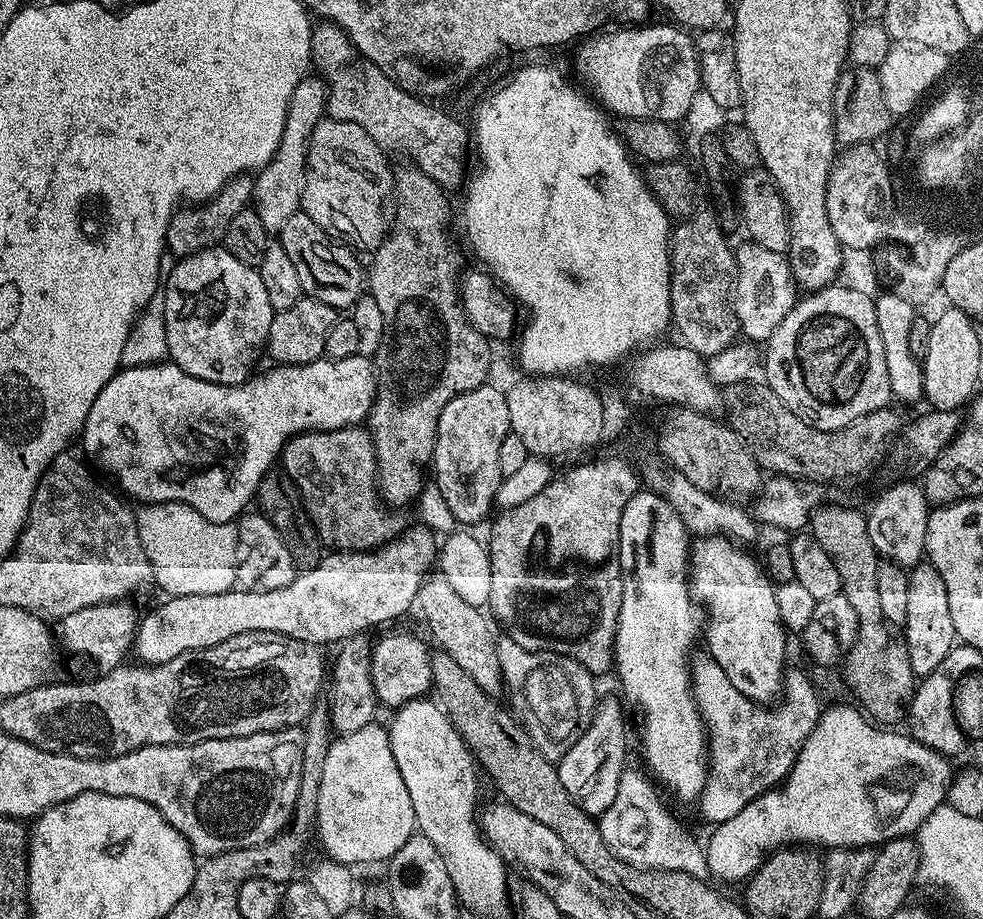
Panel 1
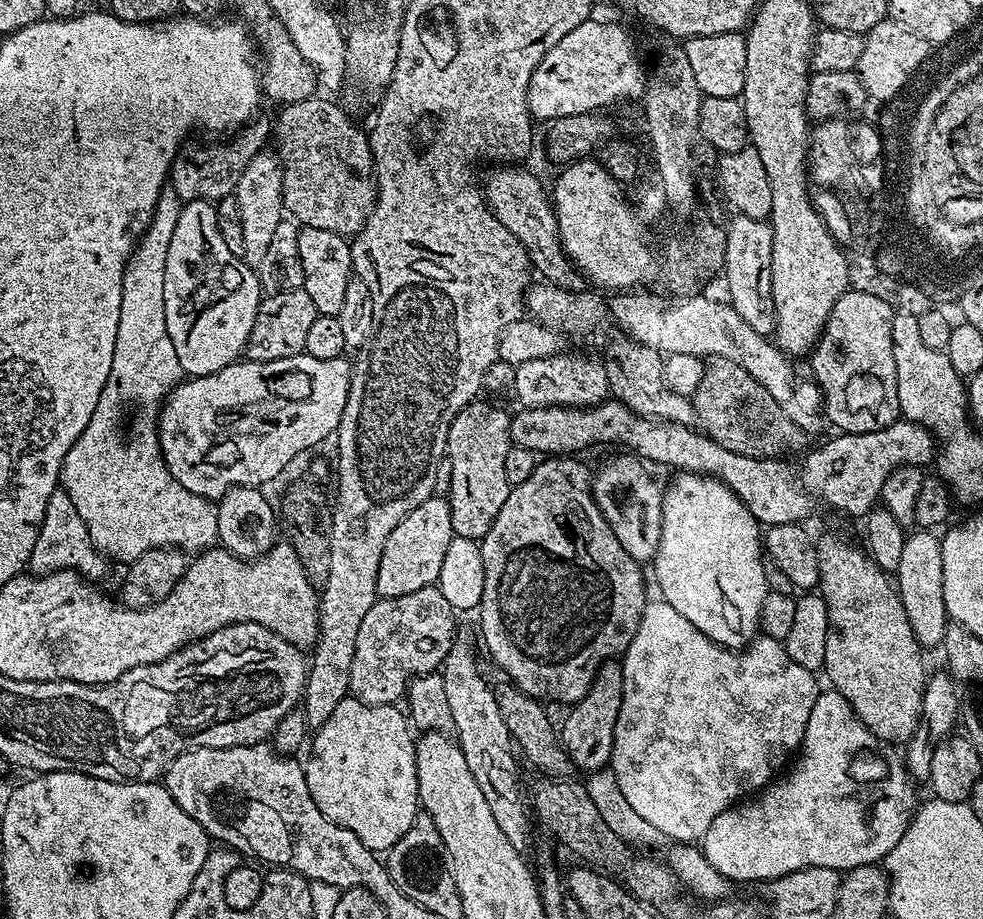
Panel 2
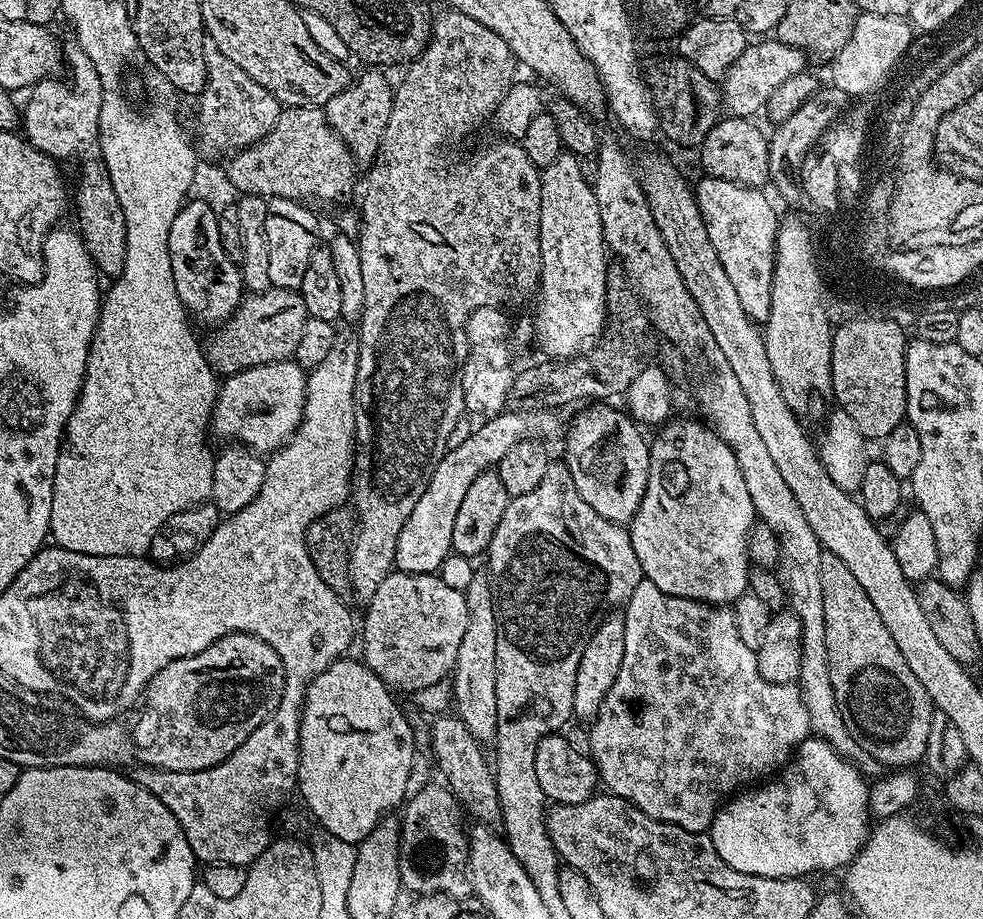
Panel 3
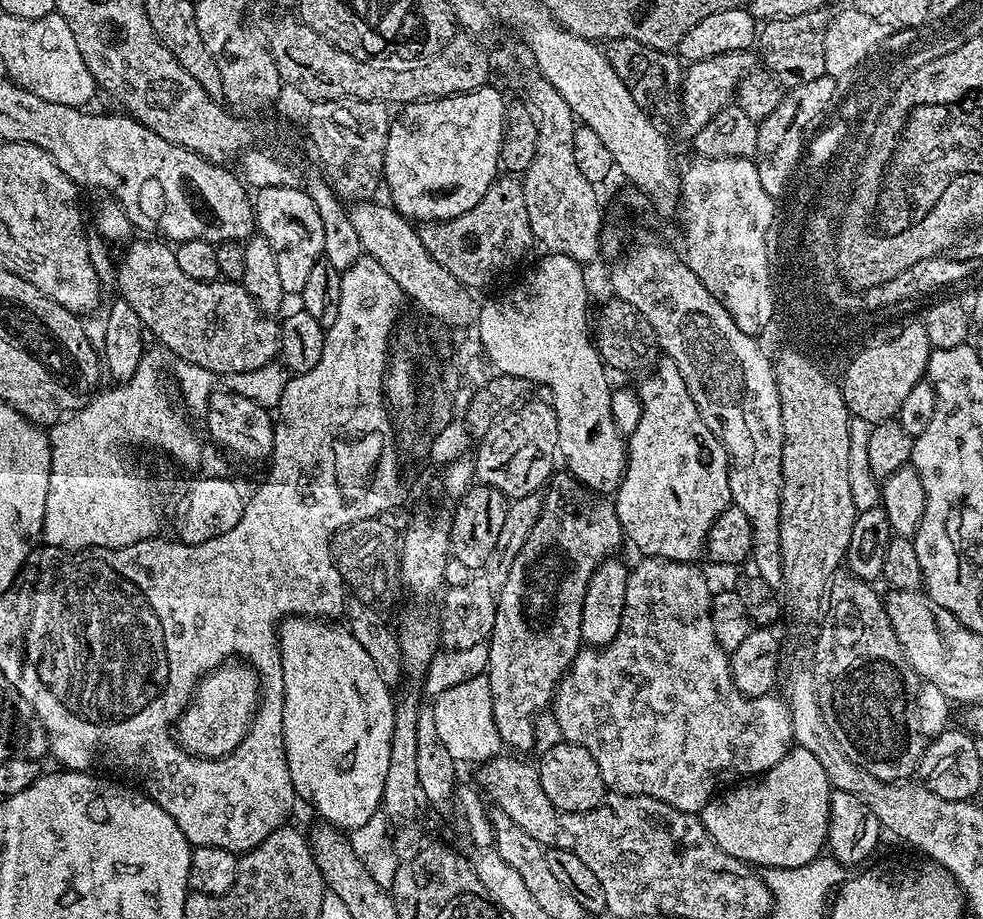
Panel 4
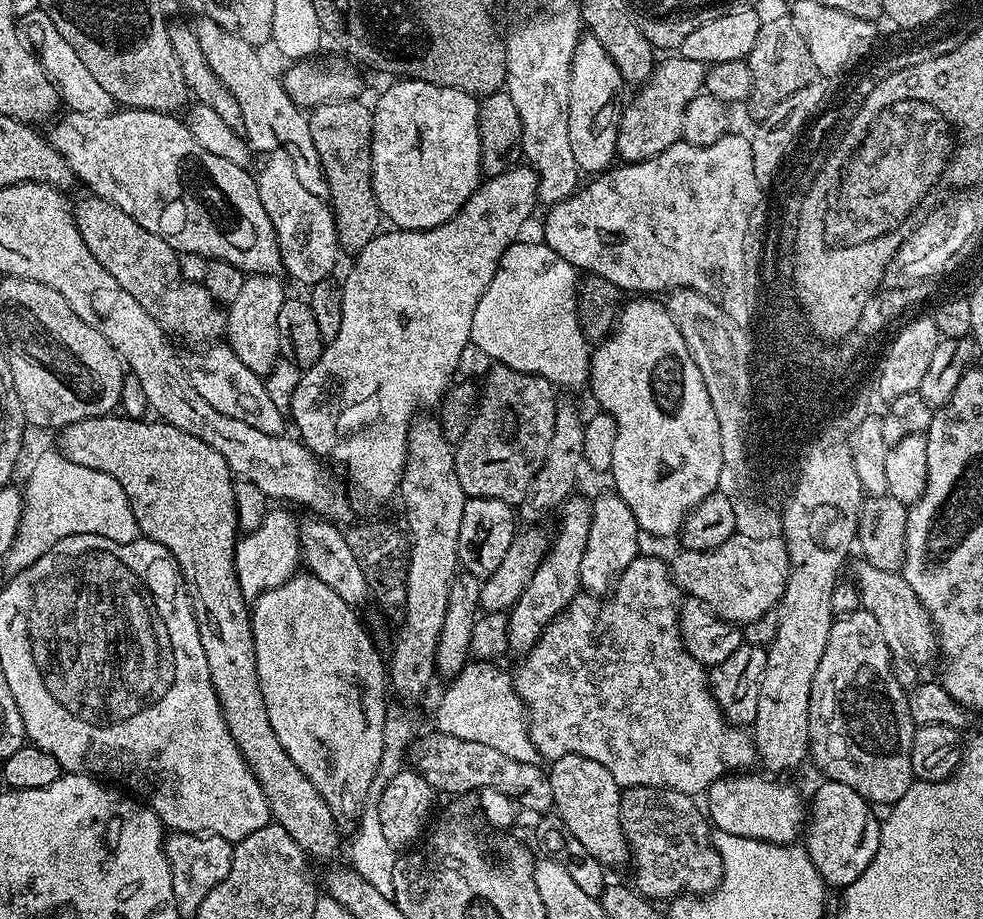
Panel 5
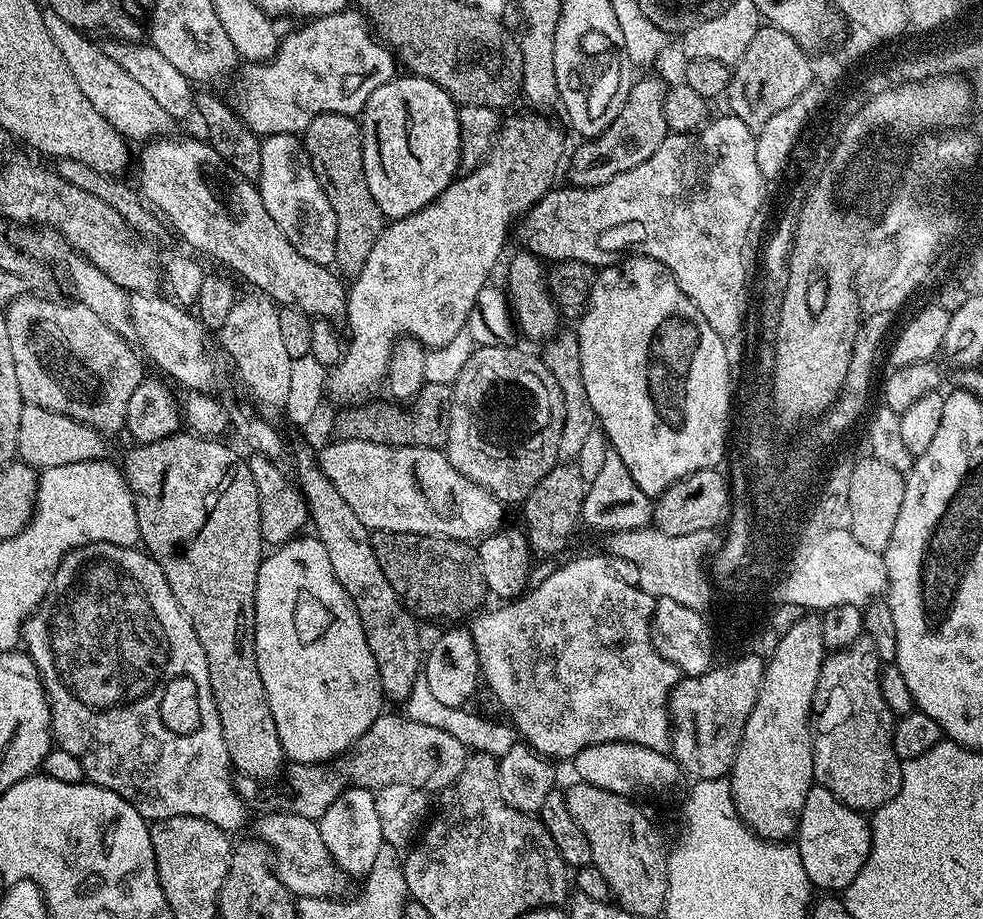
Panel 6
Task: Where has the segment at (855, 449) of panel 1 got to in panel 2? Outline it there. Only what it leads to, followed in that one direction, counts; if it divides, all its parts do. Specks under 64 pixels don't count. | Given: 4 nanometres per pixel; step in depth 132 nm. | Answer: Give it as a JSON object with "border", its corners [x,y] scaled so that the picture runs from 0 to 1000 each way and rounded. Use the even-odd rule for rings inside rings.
{"border":[[[733,386],[715,391],[714,415],[703,431],[705,454],[714,472],[736,489],[759,497],[790,499],[814,491],[822,479],[821,471],[806,457],[753,395]]]}

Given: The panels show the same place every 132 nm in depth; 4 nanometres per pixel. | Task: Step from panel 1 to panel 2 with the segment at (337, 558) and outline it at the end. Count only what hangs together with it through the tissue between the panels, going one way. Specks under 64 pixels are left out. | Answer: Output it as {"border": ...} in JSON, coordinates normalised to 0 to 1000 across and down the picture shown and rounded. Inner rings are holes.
{"border":[[[440,538],[433,546],[409,564],[389,597],[385,613],[384,646],[387,651],[409,651],[409,646],[421,646],[421,642],[440,639],[450,625],[450,610],[460,589],[458,551],[451,539]]]}

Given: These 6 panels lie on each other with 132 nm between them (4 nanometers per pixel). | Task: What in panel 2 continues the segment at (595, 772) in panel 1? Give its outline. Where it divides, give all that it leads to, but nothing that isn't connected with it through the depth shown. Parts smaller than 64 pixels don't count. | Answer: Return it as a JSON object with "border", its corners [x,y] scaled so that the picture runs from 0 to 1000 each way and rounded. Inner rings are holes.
{"border":[[[619,718],[606,730],[600,751],[587,766],[581,767],[572,792],[572,808],[578,824],[587,837],[601,842],[620,835],[625,812],[625,786],[629,786],[629,773],[633,773],[635,729],[627,718]]]}

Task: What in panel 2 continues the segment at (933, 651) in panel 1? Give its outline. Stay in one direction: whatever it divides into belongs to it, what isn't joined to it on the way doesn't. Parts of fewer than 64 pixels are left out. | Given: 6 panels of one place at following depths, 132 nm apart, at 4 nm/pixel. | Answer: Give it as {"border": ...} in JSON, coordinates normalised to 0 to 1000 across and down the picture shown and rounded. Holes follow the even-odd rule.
{"border":[[[948,577],[925,578],[920,584],[918,604],[909,624],[909,639],[916,646],[916,654],[922,664],[922,672],[930,686],[930,694],[937,706],[944,707],[959,702],[965,681],[962,651],[958,642],[958,594],[957,584]]]}

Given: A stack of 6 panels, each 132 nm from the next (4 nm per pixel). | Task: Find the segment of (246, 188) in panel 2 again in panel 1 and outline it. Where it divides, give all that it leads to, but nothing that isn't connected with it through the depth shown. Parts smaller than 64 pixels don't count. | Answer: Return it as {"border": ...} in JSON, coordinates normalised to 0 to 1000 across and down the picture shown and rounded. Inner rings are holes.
{"border":[[[310,82],[299,94],[299,102],[295,102],[295,111],[291,120],[291,137],[287,141],[287,155],[283,155],[283,163],[279,172],[275,172],[272,181],[259,188],[256,201],[255,225],[259,226],[262,237],[267,239],[267,246],[274,255],[284,254],[287,246],[291,246],[291,237],[295,237],[301,231],[306,230],[305,217],[307,215],[307,202],[309,201],[309,180],[313,172],[313,152],[317,149],[319,137],[325,131],[331,129],[334,115],[334,98],[325,82]]]}

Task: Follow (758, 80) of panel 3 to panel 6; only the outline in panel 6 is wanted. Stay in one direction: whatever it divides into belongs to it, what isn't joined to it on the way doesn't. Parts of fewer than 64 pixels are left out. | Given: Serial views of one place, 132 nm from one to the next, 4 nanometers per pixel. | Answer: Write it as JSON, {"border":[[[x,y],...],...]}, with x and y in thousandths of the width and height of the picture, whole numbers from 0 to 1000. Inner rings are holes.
{"border":[[[667,83],[648,86],[633,120],[629,120],[629,128],[625,128],[625,133],[621,133],[619,140],[610,148],[595,151],[591,156],[594,158],[583,168],[582,175],[580,170],[577,199],[588,205],[612,202],[612,198],[621,198],[621,194],[637,185],[645,185],[645,181],[657,176],[657,172],[661,172],[661,168],[665,168],[665,163],[669,163],[682,146],[675,123],[677,99],[678,91]]]}

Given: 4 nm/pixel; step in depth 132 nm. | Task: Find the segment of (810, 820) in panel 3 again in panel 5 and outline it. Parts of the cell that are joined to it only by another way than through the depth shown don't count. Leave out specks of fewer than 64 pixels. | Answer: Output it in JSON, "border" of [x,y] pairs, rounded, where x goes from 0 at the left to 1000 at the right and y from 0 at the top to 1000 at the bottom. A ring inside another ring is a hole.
{"border":[[[742,842],[730,847],[720,856],[718,863],[718,869],[720,869],[720,879],[718,875],[718,887],[725,898],[731,904],[738,905],[739,908],[747,908],[748,910],[754,910],[755,912],[767,912],[768,914],[774,914],[775,916],[783,916],[784,918],[804,918],[811,913],[810,909],[815,909],[816,902],[820,897],[820,871],[814,867],[814,862],[806,853],[801,853],[801,848],[798,847],[786,847],[784,843],[776,842],[777,844],[761,844],[765,842]]]}

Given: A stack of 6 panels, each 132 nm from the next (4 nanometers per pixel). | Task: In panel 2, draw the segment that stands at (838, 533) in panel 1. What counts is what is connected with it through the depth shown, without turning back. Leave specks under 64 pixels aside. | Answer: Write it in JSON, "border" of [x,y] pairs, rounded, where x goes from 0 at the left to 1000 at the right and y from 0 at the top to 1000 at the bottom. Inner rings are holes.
{"border":[[[850,583],[833,584],[830,597],[834,626],[832,644],[842,661],[842,678],[845,683],[837,726],[846,743],[843,745],[865,764],[871,779],[891,800],[892,806],[904,805],[907,812],[911,812],[915,805],[923,807],[938,788],[936,778],[940,767],[942,730],[940,731],[940,718],[936,715],[938,706],[930,694],[930,686],[922,672],[916,646],[905,634],[904,624],[894,618],[882,600],[874,601]]]}

